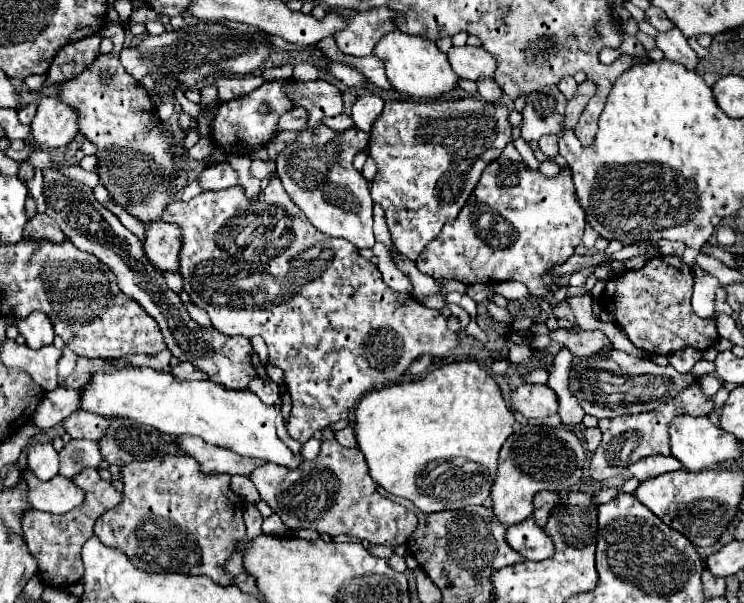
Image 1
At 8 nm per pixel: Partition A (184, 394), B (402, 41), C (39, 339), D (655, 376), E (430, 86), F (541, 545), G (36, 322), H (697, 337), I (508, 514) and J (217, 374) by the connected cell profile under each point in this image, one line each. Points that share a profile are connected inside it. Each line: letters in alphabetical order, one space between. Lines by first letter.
A
B E
C G
D
F
H
I
J

